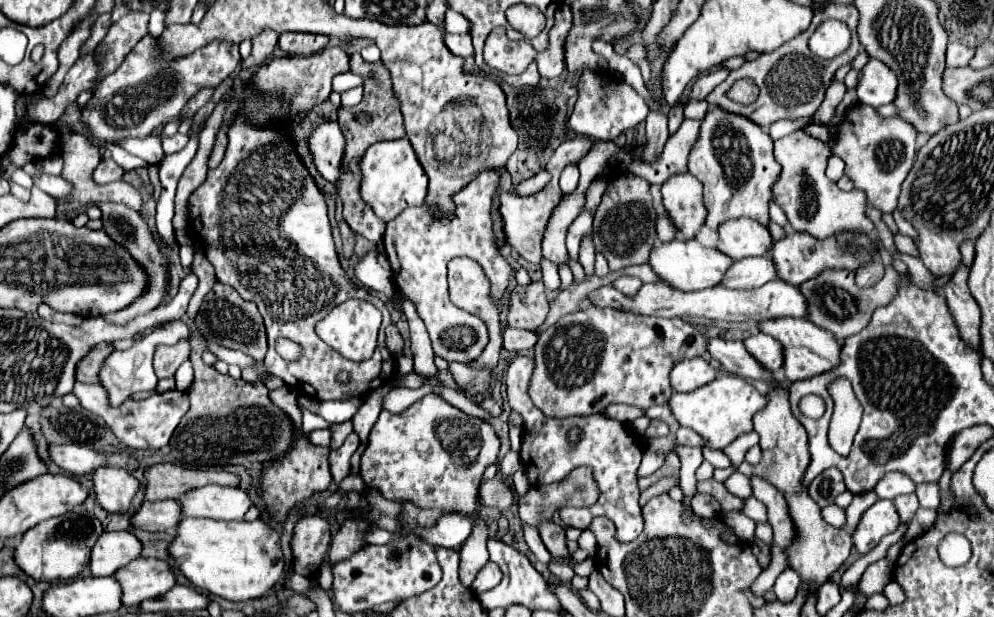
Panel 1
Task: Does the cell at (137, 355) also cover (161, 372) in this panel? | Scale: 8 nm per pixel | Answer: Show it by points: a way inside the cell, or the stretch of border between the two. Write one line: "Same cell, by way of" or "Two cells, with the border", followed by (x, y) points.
Two cells, with the border (159, 379), (153, 367), (153, 355), (156, 346), (158, 344), (174, 345), (184, 338), (189, 339)

